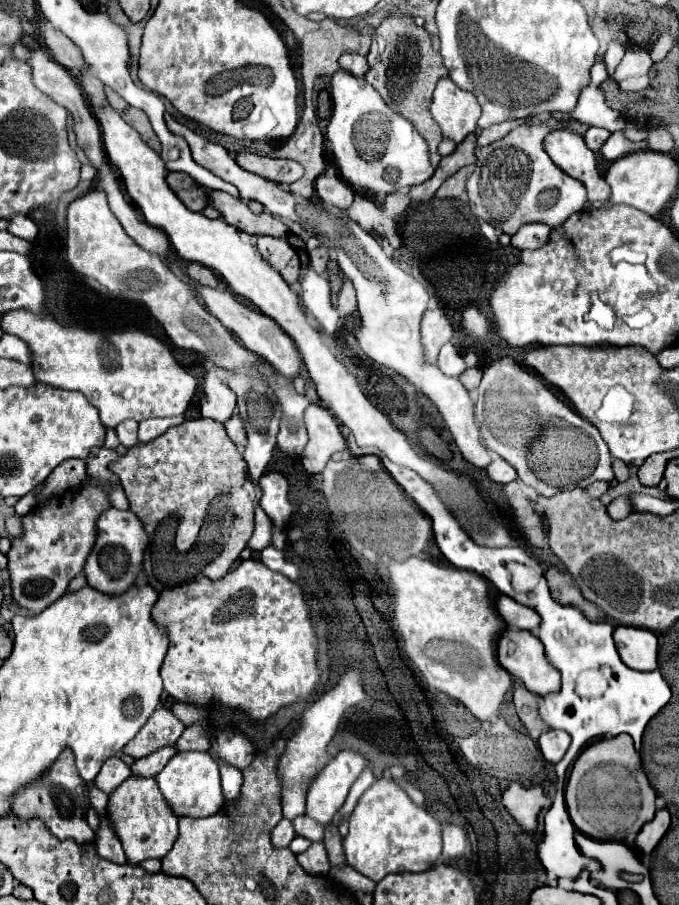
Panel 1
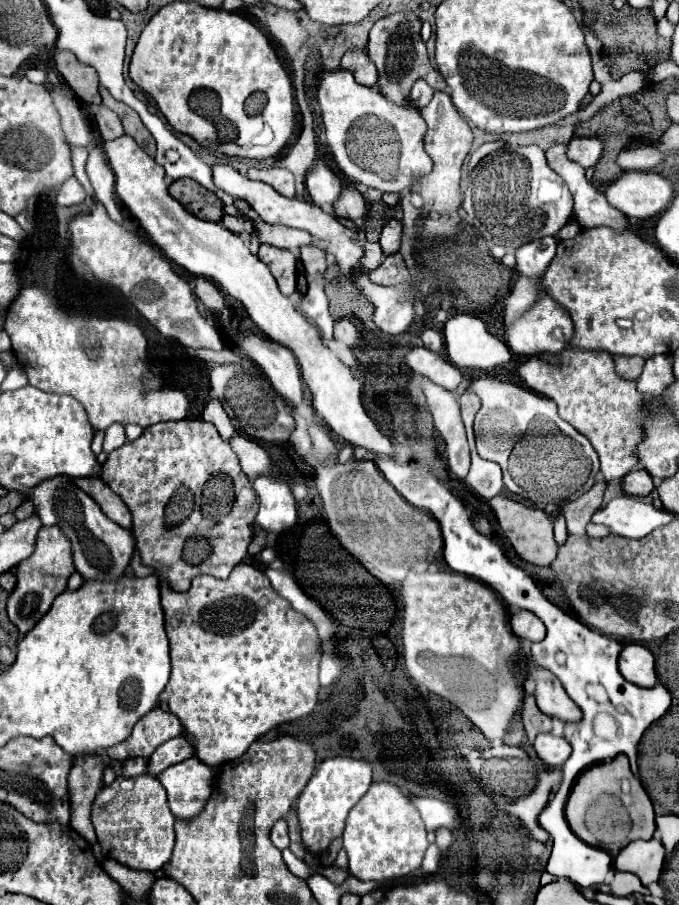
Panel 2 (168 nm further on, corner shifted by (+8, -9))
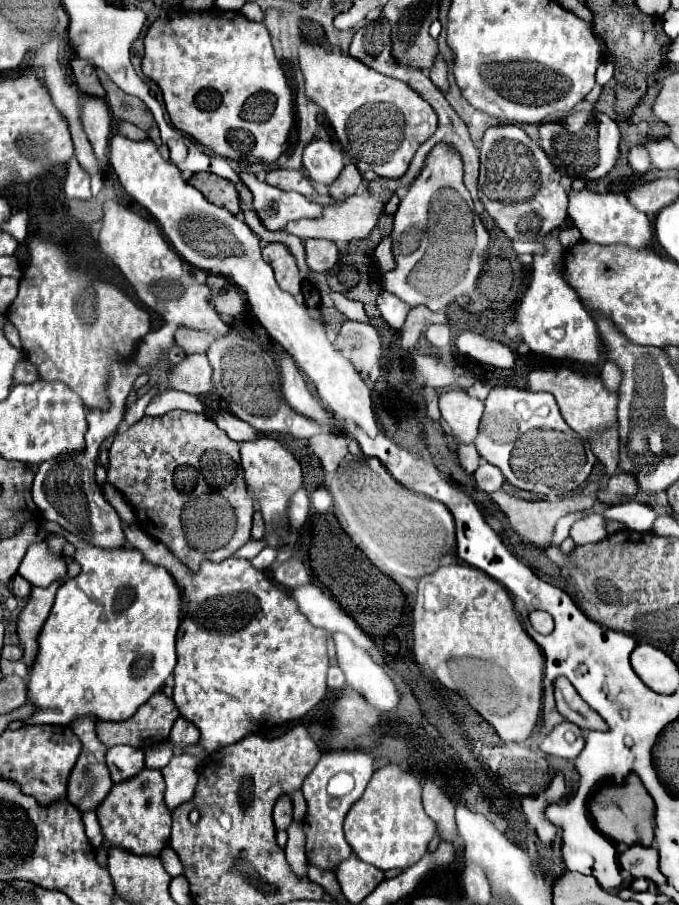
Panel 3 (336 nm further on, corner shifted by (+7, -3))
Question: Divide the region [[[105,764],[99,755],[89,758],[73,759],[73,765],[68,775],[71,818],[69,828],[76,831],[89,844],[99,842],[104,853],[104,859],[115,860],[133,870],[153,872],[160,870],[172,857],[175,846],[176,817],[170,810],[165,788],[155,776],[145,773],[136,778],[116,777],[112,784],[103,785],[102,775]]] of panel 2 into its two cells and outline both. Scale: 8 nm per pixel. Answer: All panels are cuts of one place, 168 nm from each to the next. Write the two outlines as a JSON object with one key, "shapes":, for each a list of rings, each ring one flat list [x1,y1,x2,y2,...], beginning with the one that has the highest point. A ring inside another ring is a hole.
{"shapes":[[[99,755,73,759,68,775,71,818,69,828,76,831,89,844,97,841,91,822,91,808,97,792,103,788,102,775,105,764]],[[148,773,136,778,116,777,112,784,103,785,97,792,91,808,91,822,104,859,112,859,127,868,145,872,155,873,172,857,176,819,162,783]]]}

